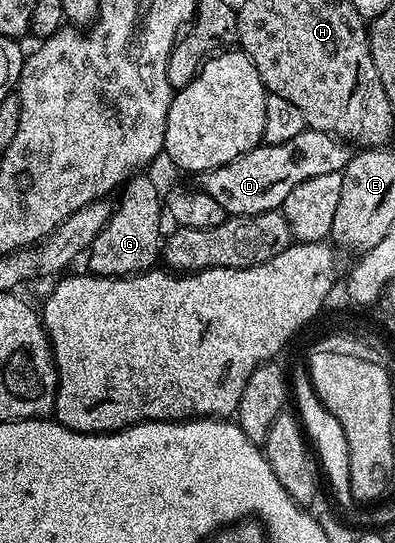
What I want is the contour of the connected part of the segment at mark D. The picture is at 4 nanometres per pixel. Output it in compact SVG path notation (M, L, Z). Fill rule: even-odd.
M306 128L301 135L289 139L289 143L260 143L245 155L208 173L198 174L197 181L229 215L252 217L258 213L273 213L285 203L285 195L289 195L297 183L305 183L305 179L313 179L313 175L342 173L349 160L346 148L348 146L335 134Z

